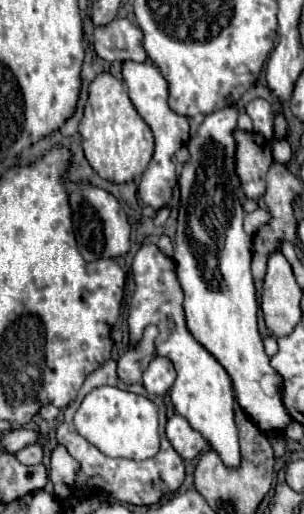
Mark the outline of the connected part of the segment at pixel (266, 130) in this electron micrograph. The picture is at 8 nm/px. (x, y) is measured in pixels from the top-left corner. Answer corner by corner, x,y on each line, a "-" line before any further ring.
255,99
247,105
247,115
253,119
253,131
261,133
265,139
273,137
273,107
263,101

